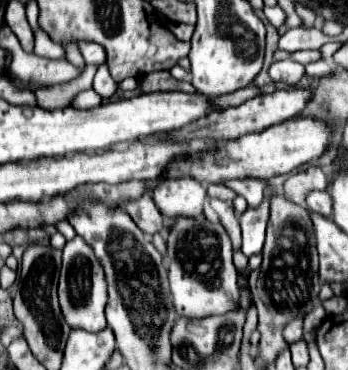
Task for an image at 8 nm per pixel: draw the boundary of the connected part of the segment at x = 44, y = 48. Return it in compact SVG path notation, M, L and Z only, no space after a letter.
M37 27L33 33L35 33L35 49L33 49L35 55L49 57L49 59L63 59L63 57L65 57L63 47L61 47L59 43L55 43L55 41L43 31L43 27Z

